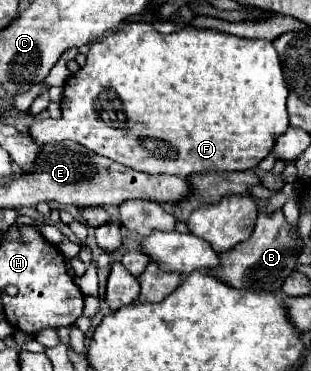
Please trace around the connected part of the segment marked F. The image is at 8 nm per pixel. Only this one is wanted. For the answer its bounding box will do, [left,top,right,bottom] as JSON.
[30,21,288,177]

